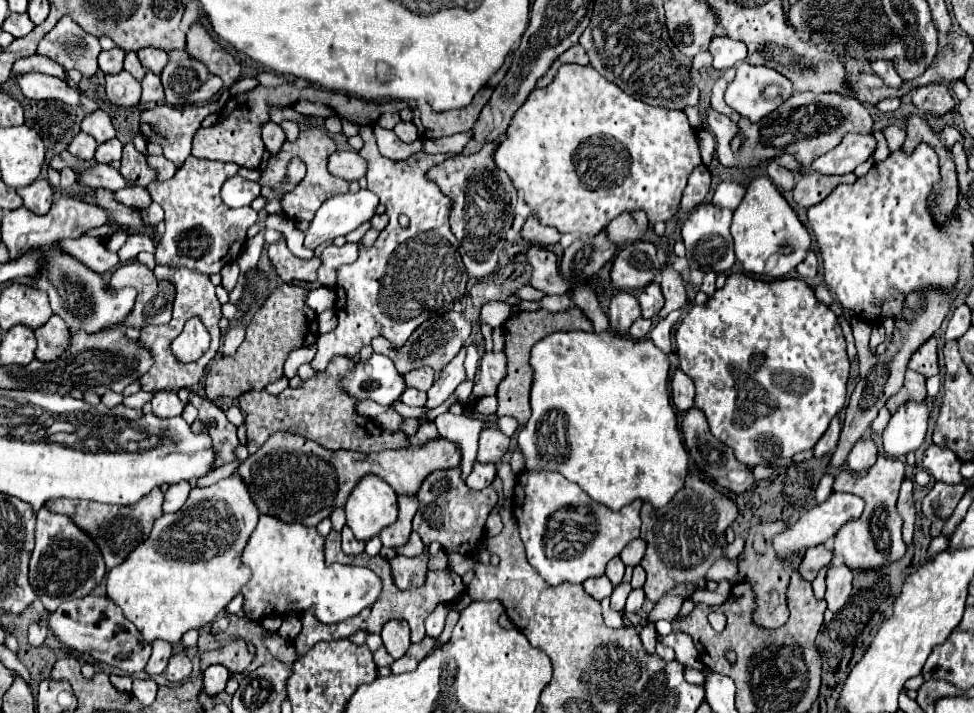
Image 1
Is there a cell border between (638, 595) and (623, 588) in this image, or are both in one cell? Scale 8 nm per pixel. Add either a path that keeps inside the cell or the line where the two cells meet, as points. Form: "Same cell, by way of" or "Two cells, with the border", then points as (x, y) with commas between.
Two cells, with the border (625, 612), (625, 604), (627, 598), (630, 596), (630, 593), (633, 591), (633, 589)

